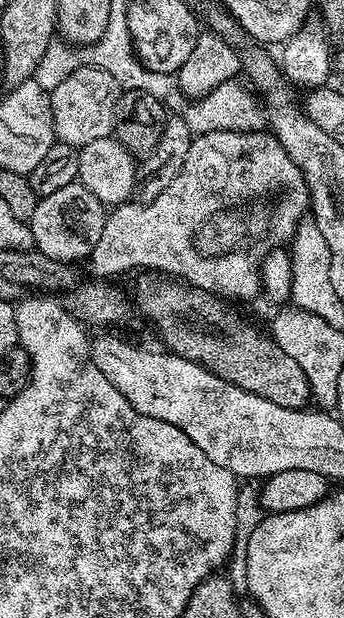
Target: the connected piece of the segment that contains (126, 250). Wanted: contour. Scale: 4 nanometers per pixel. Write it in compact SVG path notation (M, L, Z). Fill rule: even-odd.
M270 131L249 132L249 138L247 132L245 138L241 138L241 132L196 135L180 172L155 201L128 202L112 207L106 213L101 238L97 238L97 246L93 246L85 267L95 278L115 278L111 276L131 272L134 268L153 268L158 273L170 268L205 285L209 291L223 298L236 296L234 299L239 302L251 300L261 292L259 265L269 251L267 239L271 236L275 220L279 223L280 238L287 242L294 236L300 220L308 215L311 195L307 192L305 178L297 176L297 170L293 158L289 158L279 139ZM243 142L245 148L247 142L251 144L251 152L245 150L245 164Z

